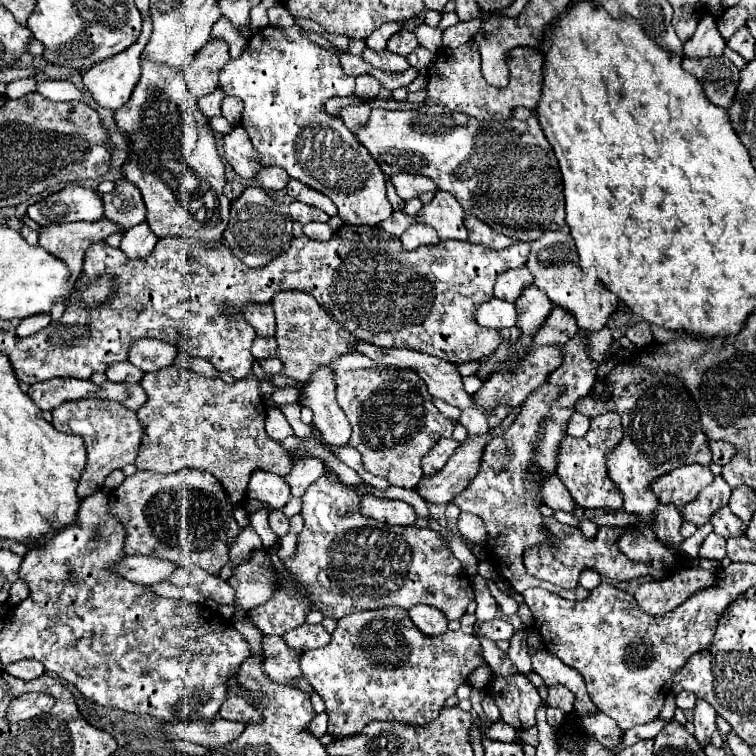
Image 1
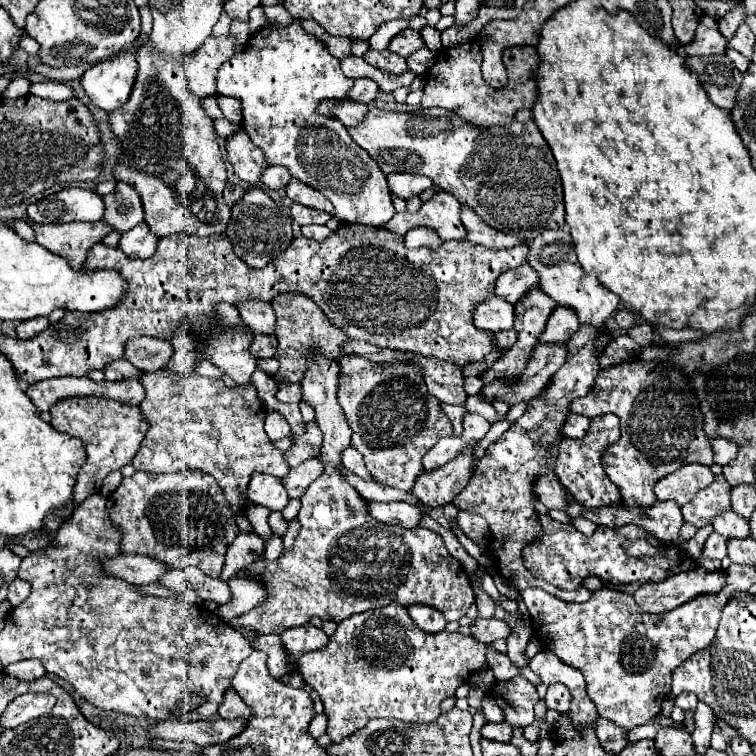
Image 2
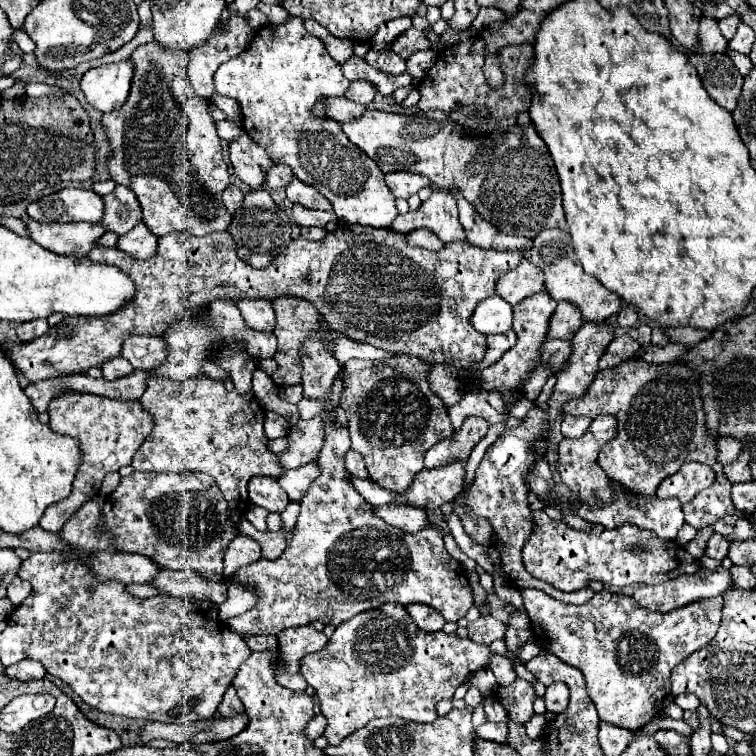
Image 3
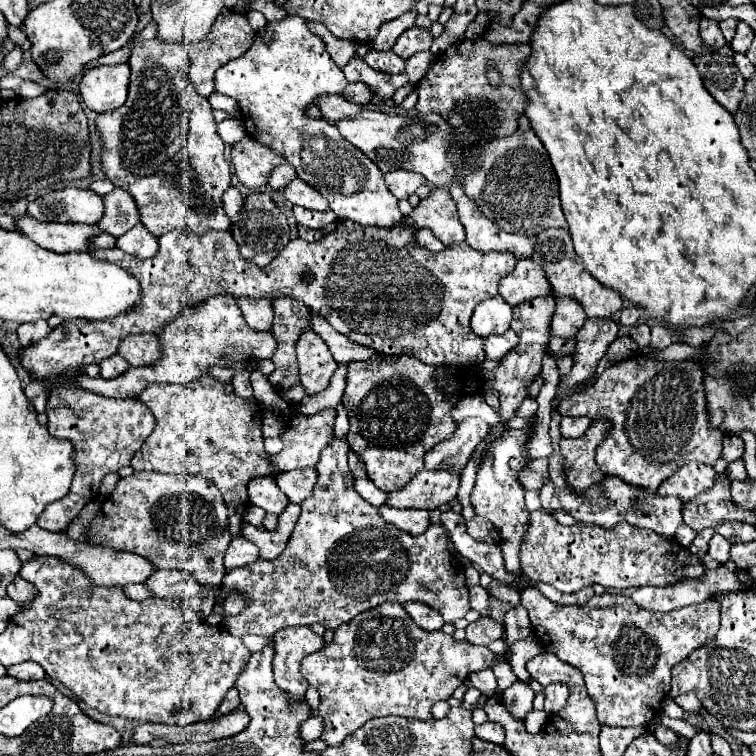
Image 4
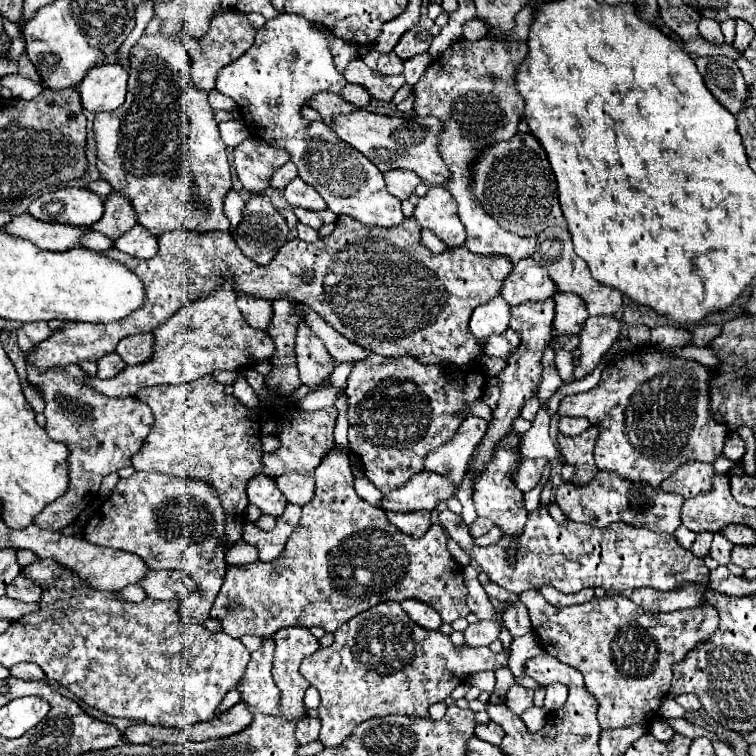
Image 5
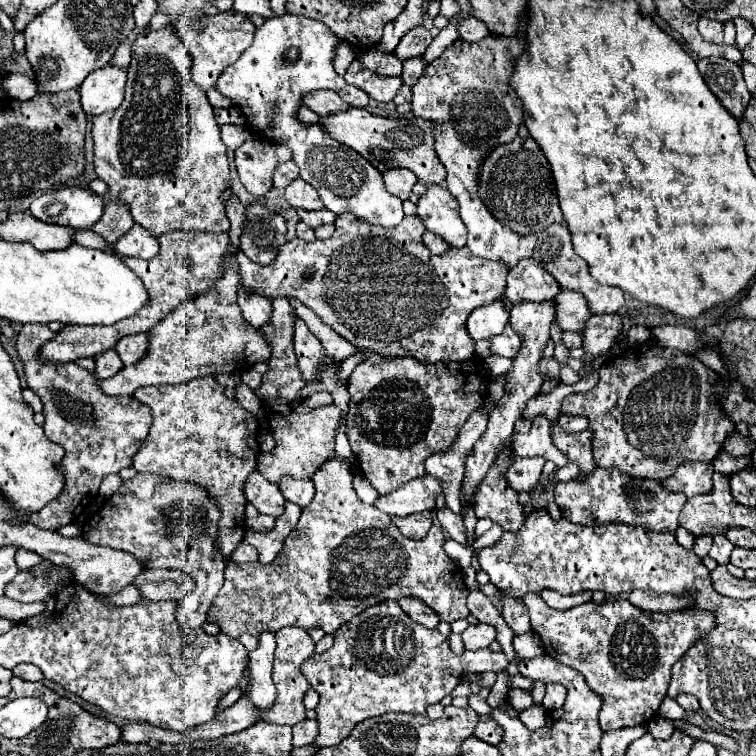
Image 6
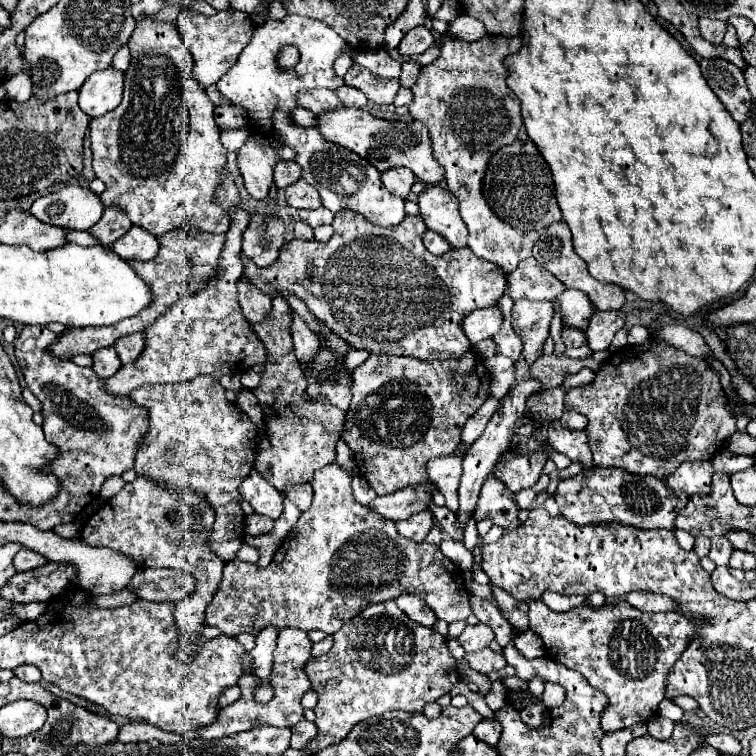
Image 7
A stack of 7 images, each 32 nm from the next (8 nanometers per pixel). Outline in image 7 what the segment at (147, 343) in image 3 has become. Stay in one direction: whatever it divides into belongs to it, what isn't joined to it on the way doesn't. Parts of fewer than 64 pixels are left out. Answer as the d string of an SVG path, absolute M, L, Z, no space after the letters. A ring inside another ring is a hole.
M142 334L124 336L124 338L116 340L114 350L118 352L122 364L132 364L144 352L144 336Z

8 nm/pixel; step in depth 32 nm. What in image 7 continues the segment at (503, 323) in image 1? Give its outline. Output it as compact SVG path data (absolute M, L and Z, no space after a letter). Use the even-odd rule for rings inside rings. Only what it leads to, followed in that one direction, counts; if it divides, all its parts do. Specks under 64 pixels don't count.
M498 306L480 308L474 310L468 318L464 318L464 334L468 336L468 340L476 344L478 340L496 336L502 328L502 322L504 322L504 314Z

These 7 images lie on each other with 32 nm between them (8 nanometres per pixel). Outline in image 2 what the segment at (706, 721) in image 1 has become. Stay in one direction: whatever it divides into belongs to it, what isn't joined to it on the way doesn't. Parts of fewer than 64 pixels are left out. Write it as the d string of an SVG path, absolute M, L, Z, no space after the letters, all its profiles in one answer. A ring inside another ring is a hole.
M698 702L696 710L694 710L694 722L696 722L696 730L692 732L694 744L698 752L706 752L706 748L710 746L710 736L714 732L714 710L706 704L706 702Z

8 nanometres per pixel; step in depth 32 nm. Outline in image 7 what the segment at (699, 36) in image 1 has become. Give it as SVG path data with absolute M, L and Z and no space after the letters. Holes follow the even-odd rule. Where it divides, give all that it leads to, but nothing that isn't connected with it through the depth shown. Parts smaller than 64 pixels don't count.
M700 18L700 34L704 40L712 42L712 44L722 44L724 32L726 32L726 22L720 20L712 20L712 18Z

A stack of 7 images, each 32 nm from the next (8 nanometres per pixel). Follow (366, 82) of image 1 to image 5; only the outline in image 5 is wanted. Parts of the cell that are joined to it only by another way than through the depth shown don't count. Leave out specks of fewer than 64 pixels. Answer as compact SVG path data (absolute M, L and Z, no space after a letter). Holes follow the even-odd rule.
M346 84L344 90L340 92L340 96L352 104L356 104L358 108L364 108L370 102L370 92L358 84Z

